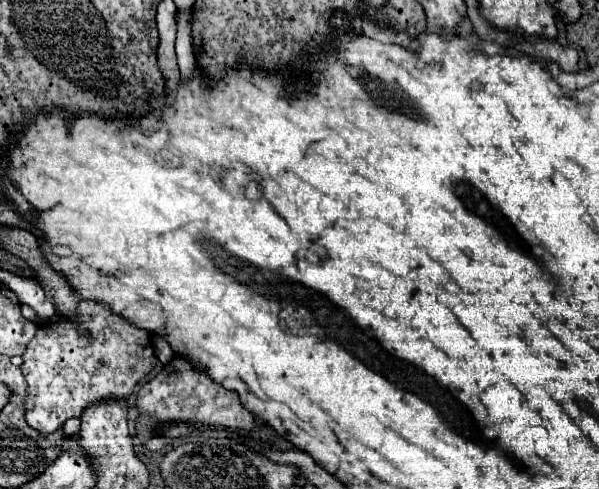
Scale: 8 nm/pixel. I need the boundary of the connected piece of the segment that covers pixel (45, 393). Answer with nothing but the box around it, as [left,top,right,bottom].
[20,300,158,434]

